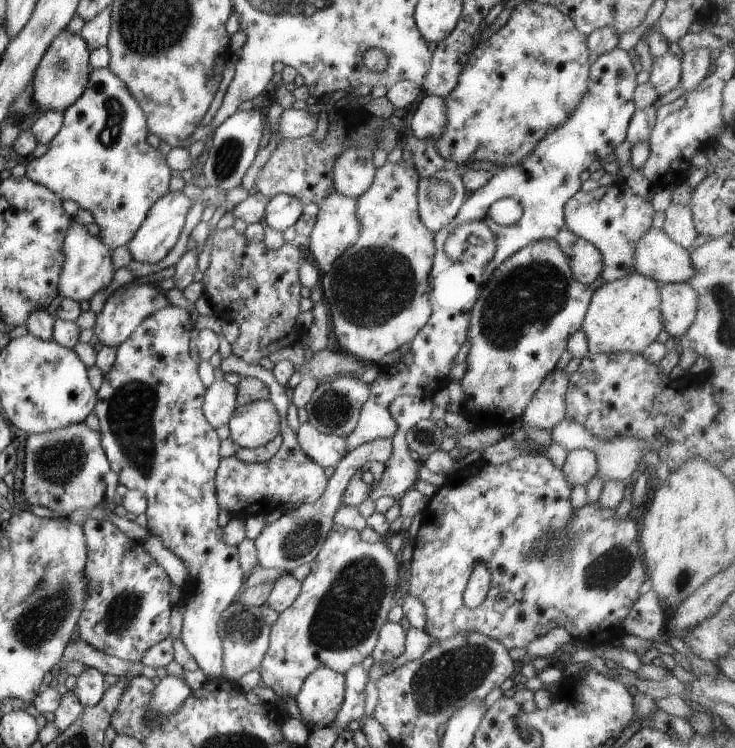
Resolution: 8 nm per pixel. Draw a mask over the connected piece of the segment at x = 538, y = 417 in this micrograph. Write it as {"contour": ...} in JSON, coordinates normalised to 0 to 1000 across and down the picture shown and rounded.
{"contour":[[[767,495],[747,499],[709,555],[712,571],[751,576],[769,559],[773,516],[774,503]]]}

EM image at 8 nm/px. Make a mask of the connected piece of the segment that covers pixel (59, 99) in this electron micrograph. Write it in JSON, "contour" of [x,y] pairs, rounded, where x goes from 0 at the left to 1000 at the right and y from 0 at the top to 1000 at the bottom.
{"contour":[[[88,39],[71,53],[71,57],[65,61],[65,67],[63,67],[54,87],[49,91],[48,99],[45,100],[45,134],[57,150],[69,146],[87,150],[99,139],[99,135],[106,132],[114,124],[125,94],[121,83],[122,75],[124,68],[120,66],[120,56],[112,47],[98,45],[98,43],[93,43],[93,40]]]}

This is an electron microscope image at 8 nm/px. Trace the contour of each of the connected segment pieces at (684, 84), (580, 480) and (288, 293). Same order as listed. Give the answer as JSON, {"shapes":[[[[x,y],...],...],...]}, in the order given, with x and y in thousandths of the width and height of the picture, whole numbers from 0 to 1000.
{"shapes":[[[[944,64],[931,72],[927,79],[929,96],[924,114],[931,124],[946,120],[958,108],[958,104],[963,102],[963,95],[967,94],[966,70],[967,67],[963,64]]],[[[796,600],[777,603],[771,607],[771,615],[763,628],[778,654],[795,651],[812,634],[811,610]]],[[[318,302],[293,309],[286,337],[287,353],[271,372],[278,378],[278,396],[286,402],[294,422],[306,430],[321,430],[327,434],[327,451],[316,461],[318,476],[329,479],[337,487],[351,488],[365,473],[408,457],[414,439],[404,428],[410,418],[412,384],[408,378],[407,360],[419,341],[416,333],[405,332],[396,324],[389,324],[378,334],[362,332],[359,324],[339,324],[333,313],[327,313]]]]}

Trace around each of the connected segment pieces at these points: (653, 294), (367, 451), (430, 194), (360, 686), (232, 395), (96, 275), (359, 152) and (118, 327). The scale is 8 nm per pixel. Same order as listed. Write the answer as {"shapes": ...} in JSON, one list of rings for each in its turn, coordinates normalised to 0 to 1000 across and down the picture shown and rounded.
{"shapes":[[[[865,364],[814,385],[790,434],[801,472],[873,472],[902,443],[898,406],[897,378]]],[[[514,586],[473,603],[471,610],[460,618],[454,634],[445,642],[444,654],[433,668],[424,672],[412,672],[399,683],[386,686],[371,701],[359,705],[354,717],[347,722],[352,754],[356,758],[371,758],[373,761],[396,765],[415,753],[424,753],[424,749],[435,739],[452,703],[456,703],[453,691],[465,678],[464,664],[471,656],[480,632],[502,616],[516,616],[524,620],[533,604],[535,588],[531,586]]],[[[605,226],[570,242],[570,286],[580,306],[592,313],[620,290],[634,267],[630,239]]],[[[490,888],[476,893],[468,904],[469,936],[457,961],[446,971],[457,977],[468,977],[476,965],[491,964],[495,960],[498,932],[495,921],[502,901]]],[[[293,508],[279,524],[276,553],[283,566],[291,574],[312,567],[322,545],[322,516],[307,508]]],[[[98,291],[84,332],[86,356],[80,368],[78,393],[109,405],[112,401],[122,402],[132,390],[144,389],[159,364],[152,350],[152,337],[136,318],[122,316],[118,302],[106,299]]],[[[478,197],[463,209],[454,222],[456,254],[473,263],[490,263],[506,246],[513,225],[507,219],[507,203],[497,197]]],[[[182,374],[166,382],[167,392],[156,389],[144,401],[141,413],[132,420],[127,437],[132,455],[147,464],[161,464],[167,460],[177,447],[188,437],[188,433],[218,410],[229,408],[220,388],[211,378],[184,381]]]]}

